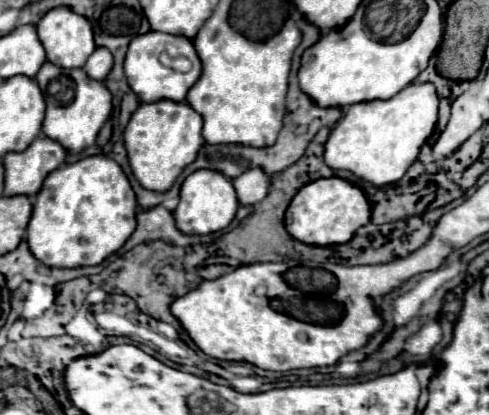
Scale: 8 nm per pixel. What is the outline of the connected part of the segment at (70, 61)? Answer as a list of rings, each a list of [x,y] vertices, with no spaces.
[[[59,7],[59,9],[51,9],[43,21],[37,25],[37,33],[39,33],[39,41],[43,43],[45,51],[47,51],[47,61],[63,67],[63,69],[75,69],[75,67],[83,67],[89,59],[89,55],[95,51],[95,43],[93,43],[93,31],[91,25],[85,17],[73,13],[67,7]]]

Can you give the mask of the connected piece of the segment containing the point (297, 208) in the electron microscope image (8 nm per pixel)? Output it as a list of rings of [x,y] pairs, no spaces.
[[[329,177],[307,183],[299,193],[293,197],[291,205],[285,211],[285,229],[287,233],[307,245],[327,247],[351,241],[355,231],[367,225],[371,219],[371,205],[365,199],[363,191],[345,179]]]

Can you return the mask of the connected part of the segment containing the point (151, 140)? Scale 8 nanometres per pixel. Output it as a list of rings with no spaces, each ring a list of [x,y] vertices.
[[[163,99],[159,103],[141,103],[123,133],[129,165],[135,179],[151,191],[163,193],[171,189],[181,171],[197,159],[197,153],[203,147],[201,127],[203,117],[199,117],[199,113],[195,113],[195,109],[191,109],[191,105],[185,101],[175,103]]]

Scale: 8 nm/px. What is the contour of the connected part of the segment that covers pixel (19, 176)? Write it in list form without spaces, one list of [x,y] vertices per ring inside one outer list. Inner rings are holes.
[[[37,137],[23,153],[7,153],[5,167],[5,197],[39,193],[45,177],[63,165],[67,151],[47,137]]]

